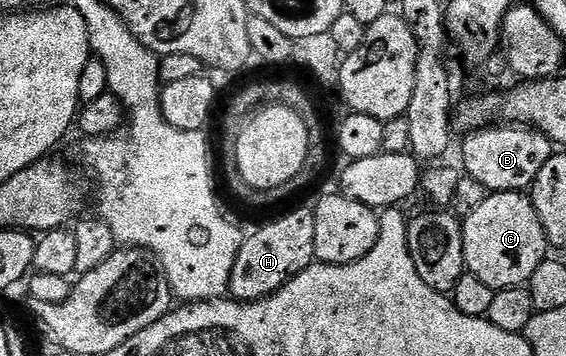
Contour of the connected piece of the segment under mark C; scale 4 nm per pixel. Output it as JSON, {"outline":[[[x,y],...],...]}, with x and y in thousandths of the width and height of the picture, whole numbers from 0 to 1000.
{"outline":[[[875,539],[853,553],[853,562],[816,618],[823,764],[848,781],[848,792],[862,792],[862,803],[875,815],[935,801],[940,770],[947,770],[947,747],[968,728],[961,635],[947,601],[947,579],[929,539]]]}

